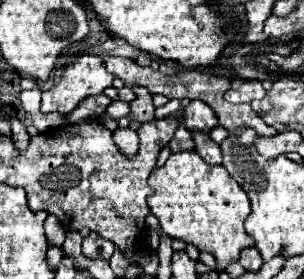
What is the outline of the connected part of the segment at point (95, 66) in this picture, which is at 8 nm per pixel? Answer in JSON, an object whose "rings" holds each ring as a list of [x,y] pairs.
{"rings":[[[74,55],[72,63],[64,67],[60,81],[44,91],[42,113],[58,111],[62,115],[70,113],[84,97],[98,95],[110,87],[114,75],[104,69],[104,59],[100,55]]]}

